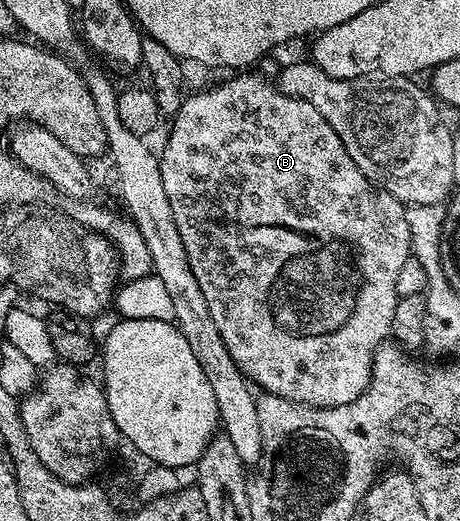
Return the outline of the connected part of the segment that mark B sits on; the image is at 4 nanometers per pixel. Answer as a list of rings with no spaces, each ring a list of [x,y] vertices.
[[[253,72],[234,73],[237,75],[234,78],[227,79],[222,86],[213,86],[210,90],[201,90],[198,94],[193,95],[189,94],[184,99],[181,107],[178,108],[176,117],[172,119],[173,128],[163,152],[160,151],[159,154],[160,176],[163,180],[163,188],[167,194],[168,203],[171,206],[172,219],[175,220],[175,226],[177,232],[179,232],[187,262],[191,266],[191,272],[193,272],[193,276],[195,276],[195,280],[199,284],[199,290],[203,294],[203,300],[207,303],[207,310],[211,314],[215,328],[219,329],[219,334],[223,338],[223,344],[227,348],[231,360],[235,360],[235,364],[241,369],[241,373],[249,379],[250,383],[257,388],[262,386],[260,389],[266,394],[274,394],[304,406],[342,406],[343,404],[351,404],[351,400],[358,398],[369,387],[369,381],[373,378],[373,359],[376,358],[377,351],[382,349],[384,342],[381,341],[385,337],[388,339],[391,334],[392,318],[395,316],[398,301],[396,280],[399,272],[411,261],[411,232],[408,230],[407,216],[405,215],[407,206],[406,203],[401,202],[395,196],[391,196],[391,192],[378,189],[373,185],[371,179],[363,176],[363,172],[359,172],[355,160],[351,160],[347,148],[343,148],[343,140],[339,140],[339,136],[335,136],[335,128],[331,128],[331,124],[327,124],[327,120],[323,120],[323,116],[319,116],[319,112],[312,104],[307,104],[307,100],[287,96],[283,91],[277,89],[270,79],[268,82],[261,74],[249,73]]]

